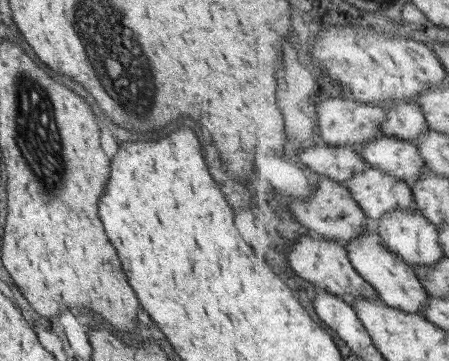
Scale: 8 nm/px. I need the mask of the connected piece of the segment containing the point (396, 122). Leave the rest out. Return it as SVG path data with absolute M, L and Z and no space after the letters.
M415 101L388 103L388 120L382 131L386 135L396 135L412 141L417 146L422 133L430 130L430 123L422 105Z

